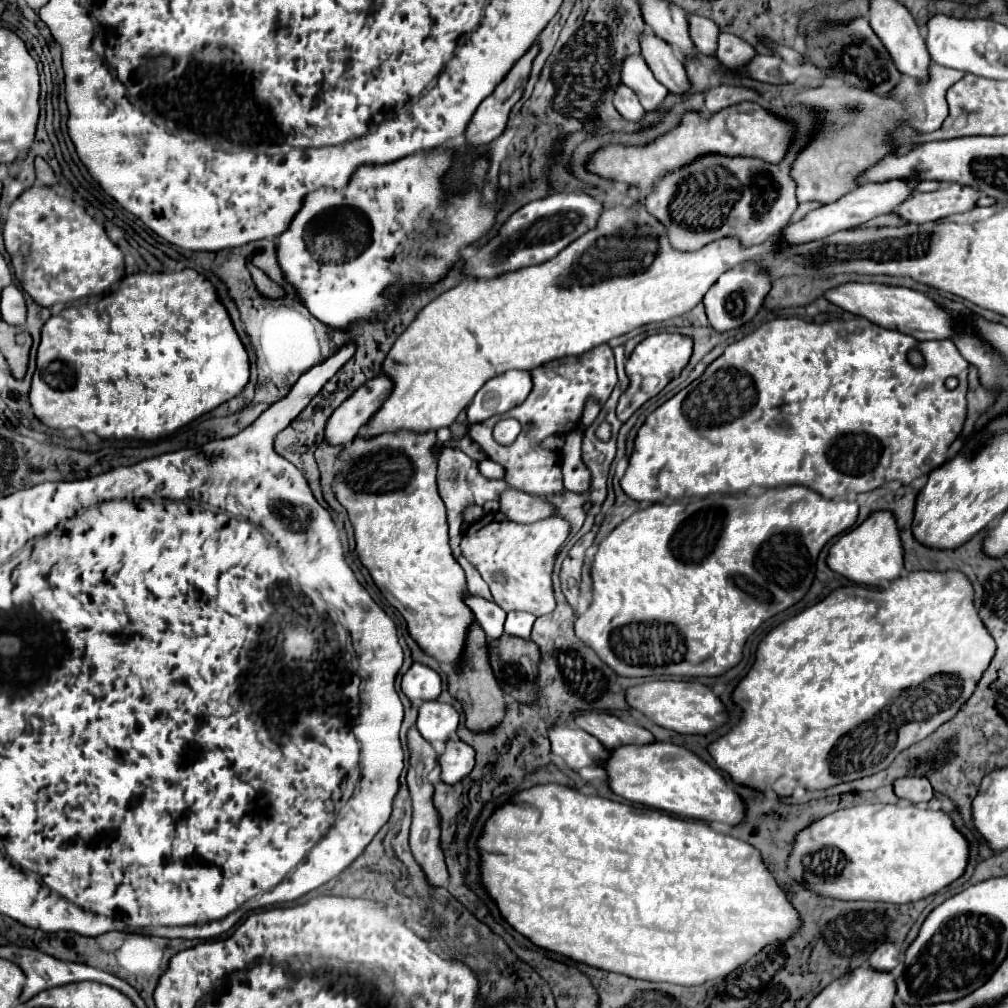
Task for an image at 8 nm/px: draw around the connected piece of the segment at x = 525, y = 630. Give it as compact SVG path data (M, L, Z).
M521 611L507 613L507 621L505 621L505 633L513 635L513 637L529 639L529 637L531 637L533 623L535 623L535 617L533 617L533 615L529 615L529 613L521 613Z

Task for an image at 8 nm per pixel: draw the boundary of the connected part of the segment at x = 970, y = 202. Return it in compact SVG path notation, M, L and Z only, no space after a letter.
M949 183L931 193L915 193L905 203L901 203L895 211L907 221L927 223L927 221L949 217L953 213L971 211L977 207L979 197L981 197L981 191L973 187Z

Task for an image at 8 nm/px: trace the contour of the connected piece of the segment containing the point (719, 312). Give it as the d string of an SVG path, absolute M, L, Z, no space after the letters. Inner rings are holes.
M743 263L741 267L735 267L733 271L725 271L703 299L709 325L719 333L745 325L759 313L763 299L769 293L769 287L771 287L769 279L765 279L765 275L761 275L761 271L753 267L753 263Z

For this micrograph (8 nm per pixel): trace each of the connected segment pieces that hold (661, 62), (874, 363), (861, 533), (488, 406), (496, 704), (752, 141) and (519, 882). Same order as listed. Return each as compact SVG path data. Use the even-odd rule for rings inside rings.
M645 33L641 37L641 55L653 71L655 79L671 93L681 95L691 89L683 59L673 51L673 47L667 47L663 39L657 39L653 33Z
M797 317L787 319L773 319L763 323L759 329L755 329L751 335L743 337L737 343L731 343L725 353L715 359L705 373L695 379L691 385L681 389L675 397L665 401L659 409L655 409L645 423L641 425L633 453L629 457L629 467L621 479L621 489L635 501L651 501L661 503L667 499L683 499L683 497L707 497L711 493L723 493L733 495L737 491L745 491L751 485L761 487L779 487L779 485L805 485L825 499L839 499L847 493L865 493L875 487L881 487L885 481L899 479L901 483L911 483L913 479L921 477L923 473L933 471L947 459L949 445L957 439L963 421L965 421L965 393L967 393L967 373L969 363L959 355L959 349L953 341L915 341L913 337L883 329L863 317L849 319L849 321L825 321L825 323L807 323ZM911 347L917 347L925 355L925 367L917 369L911 367L907 361L907 351ZM947 377L959 377L959 387L949 391L945 387Z
M875 511L859 527L841 535L829 549L827 565L835 573L865 585L879 585L883 581L897 579L903 571L903 547L895 515L889 511Z
M507 371L505 375L497 375L481 387L481 391L473 397L473 403L467 409L469 423L481 423L493 415L507 413L509 409L521 405L529 391L531 391L531 379L529 381L517 381L517 371Z
M473 625L469 635L467 635L467 647L465 647L465 653L463 653L461 669L449 681L449 693L461 703L461 707L465 711L465 717L467 717L467 727L471 731L479 731L479 733L481 731L491 731L505 717L507 701L505 701L505 695L503 695L501 687L497 685L497 679L495 679L493 669L489 665L485 633L477 625Z
M739 103L719 111L717 115L707 115L707 117L701 113L685 113L677 129L669 131L667 135L659 137L657 141L645 147L623 147L623 145L605 147L591 157L589 171L633 185L641 191L641 199L645 199L655 179L659 179L671 169L691 163L703 153L749 155L749 157L765 159L767 163L779 163L785 155L789 139L791 139L789 125L769 115L757 103Z
M535 785L517 793L509 803L499 807L493 817L487 821L483 835L479 839L481 853L481 879L489 895L497 901L501 915L513 925L521 935L529 937L535 945L567 955L575 961L585 961L605 971L623 973L633 979L645 981L663 981L675 985L703 985L713 979L729 977L737 967L747 963L753 955L763 951L769 943L785 943L793 939L795 931L801 929L801 917L797 909L787 899L787 893L779 887L773 873L767 869L761 851L753 845L735 839L731 835L723 835L713 831L707 823L687 821L673 817L669 813L661 813L657 809L635 807L627 803L617 803L603 797L587 797L577 789L565 785Z

